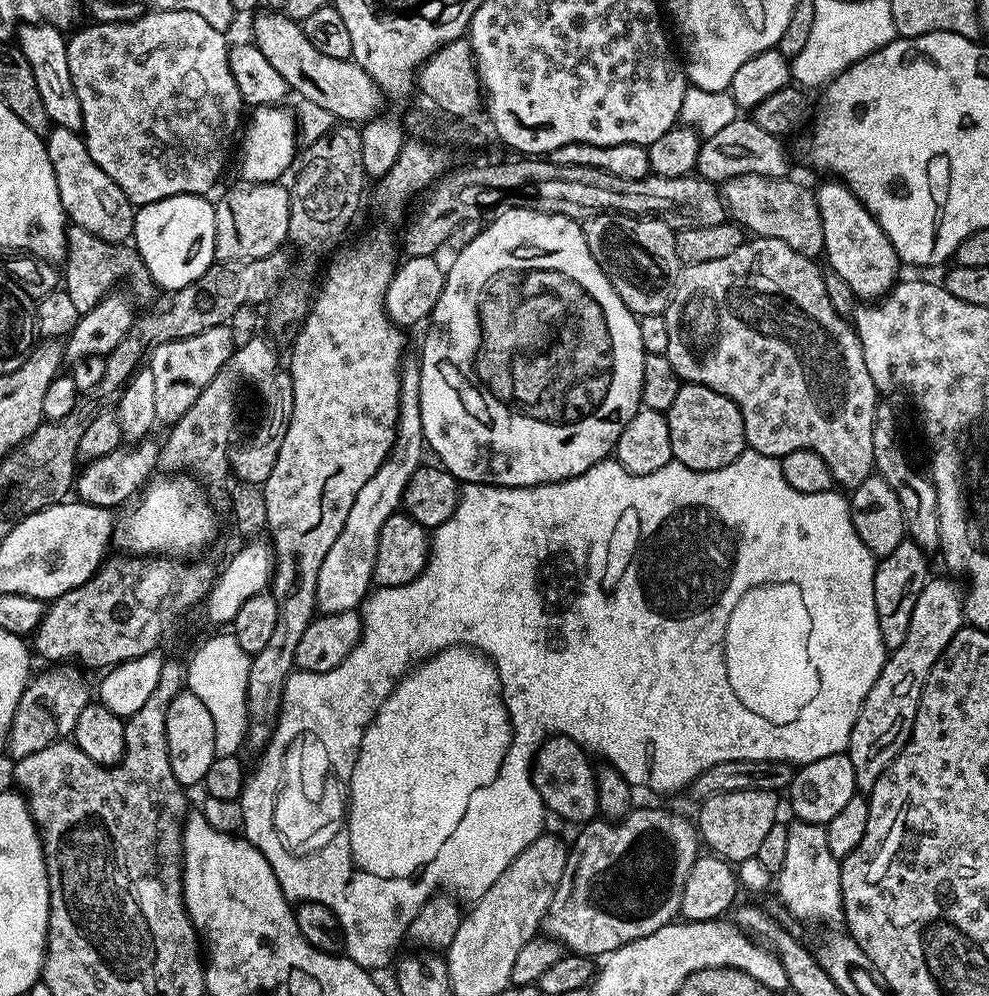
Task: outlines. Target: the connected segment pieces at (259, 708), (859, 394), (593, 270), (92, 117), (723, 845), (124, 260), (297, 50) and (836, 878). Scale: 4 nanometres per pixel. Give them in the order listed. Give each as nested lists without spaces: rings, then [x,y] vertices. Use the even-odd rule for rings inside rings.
[[[380,236],[346,249],[329,266],[324,285],[321,288],[319,285],[308,314],[290,344],[292,361],[286,364],[286,370],[292,376],[294,410],[286,438],[282,438],[282,450],[278,450],[278,462],[274,462],[274,471],[262,485],[266,498],[267,531],[272,532],[270,543],[274,567],[270,591],[274,602],[278,602],[278,626],[274,626],[270,643],[252,657],[250,678],[246,678],[246,744],[249,749],[263,750],[272,740],[276,720],[280,716],[286,678],[292,675],[296,663],[294,650],[298,650],[298,641],[318,612],[318,570],[322,570],[322,562],[326,562],[330,546],[334,546],[342,526],[346,526],[346,514],[350,514],[350,506],[354,506],[358,490],[374,478],[396,441],[400,366],[406,359],[405,333],[388,316],[386,290],[397,267],[397,261],[392,261],[391,242]]]
[[[758,236],[745,239],[734,254],[727,258],[718,258],[714,262],[698,262],[689,264],[681,271],[680,279],[676,281],[676,289],[672,292],[672,301],[668,303],[662,315],[666,322],[666,334],[670,338],[670,346],[666,353],[670,366],[680,376],[681,381],[690,384],[701,384],[734,402],[742,414],[744,423],[744,438],[747,447],[753,453],[762,456],[785,456],[794,450],[814,450],[819,454],[826,466],[830,466],[830,474],[837,485],[845,490],[857,488],[861,482],[874,472],[874,422],[878,403],[878,393],[874,386],[874,378],[870,378],[870,370],[866,370],[866,358],[862,354],[860,340],[856,329],[847,319],[840,317],[826,294],[823,285],[821,265],[816,265],[815,259],[798,254],[786,246],[786,242],[778,242],[774,238]]]
[[[506,210],[506,214],[487,221],[482,232],[478,234],[478,238],[466,246],[465,249],[457,251],[454,258],[456,258],[456,261],[454,261],[452,265],[450,263],[447,265],[446,275],[444,277],[444,289],[426,324],[428,333],[424,336],[424,349],[418,353],[420,362],[420,409],[422,410],[424,442],[430,449],[431,455],[433,452],[433,454],[440,459],[437,460],[439,467],[456,477],[457,481],[463,482],[468,486],[535,488],[537,486],[551,486],[551,484],[559,480],[575,480],[578,474],[590,470],[590,466],[594,466],[599,460],[609,459],[609,457],[613,455],[622,430],[626,430],[630,418],[634,418],[634,414],[640,411],[642,407],[640,402],[640,395],[642,394],[642,362],[644,361],[646,353],[642,346],[639,319],[636,313],[631,312],[629,308],[624,305],[622,298],[618,298],[614,286],[610,286],[606,274],[602,274],[600,264],[594,262],[594,254],[590,254],[590,246],[586,246],[583,227],[581,227],[577,221],[571,220],[569,216],[563,216],[562,214],[550,214],[549,212],[539,212],[538,210]]]
[[[148,10],[143,16],[130,22],[121,24],[92,22],[89,25],[89,28],[84,28],[81,32],[73,31],[71,33],[73,36],[67,37],[66,62],[70,66],[70,78],[74,82],[74,94],[78,94],[78,106],[82,106],[82,122],[84,123],[82,135],[90,158],[94,158],[94,162],[98,162],[98,166],[102,166],[102,170],[106,170],[106,174],[110,174],[110,178],[118,182],[122,194],[126,194],[126,198],[133,206],[158,202],[172,195],[207,197],[211,193],[211,188],[215,186],[216,179],[223,174],[224,167],[228,164],[228,155],[231,152],[233,155],[234,141],[241,131],[242,121],[246,116],[246,105],[228,61],[230,40],[227,39],[229,37],[225,33],[214,30],[214,26],[206,22],[206,18],[201,18],[199,14],[190,14],[190,10],[166,10],[165,12]]]
[[[734,790],[730,794],[714,794],[705,798],[700,807],[698,836],[713,853],[722,859],[738,865],[746,858],[758,854],[758,846],[766,834],[778,823],[781,797],[770,790]]]
[[[69,227],[68,254],[62,264],[62,288],[70,294],[75,308],[82,314],[94,310],[94,306],[98,306],[98,302],[102,302],[102,298],[119,285],[116,284],[119,280],[129,280],[131,291],[144,300],[150,299],[154,293],[152,279],[135,247],[127,243],[106,242],[90,234],[90,230]]]
[[[257,11],[251,17],[251,43],[262,50],[266,62],[270,62],[270,66],[274,66],[274,70],[286,78],[289,89],[295,95],[297,92],[300,100],[309,100],[317,106],[323,106],[340,122],[367,122],[381,115],[383,108],[380,107],[386,104],[386,97],[374,78],[362,70],[362,66],[358,66],[353,59],[330,58],[322,54],[322,50],[315,48],[314,42],[306,38],[303,27],[283,11],[264,11]]]
[[[802,820],[789,823],[786,862],[782,862],[782,870],[774,880],[774,889],[780,895],[781,902],[788,907],[789,914],[800,920],[809,920],[812,924],[820,924],[823,920],[839,921],[844,911],[840,889],[840,860],[830,854],[830,846],[826,842],[827,833],[828,829],[823,824],[811,824]]]

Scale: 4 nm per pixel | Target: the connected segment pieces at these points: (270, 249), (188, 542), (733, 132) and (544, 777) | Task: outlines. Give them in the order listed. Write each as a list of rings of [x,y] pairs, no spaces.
[[[240,182],[237,188],[232,188],[225,194],[221,200],[215,201],[217,232],[214,234],[214,250],[216,260],[253,260],[254,258],[266,258],[270,254],[281,251],[285,247],[286,241],[289,239],[288,227],[290,226],[290,210],[292,209],[292,194],[287,187],[283,188],[283,183],[273,182],[271,184],[249,184]]]
[[[164,474],[161,477],[161,480],[153,479],[143,489],[139,499],[127,509],[129,512],[117,522],[116,544],[120,547],[117,549],[133,556],[199,557],[216,540],[216,514],[200,492],[201,481],[190,474]]]
[[[737,118],[730,122],[730,126],[718,130],[718,134],[707,137],[701,143],[695,171],[703,179],[713,182],[723,182],[746,174],[784,178],[789,175],[788,152],[784,144],[781,137],[762,130],[762,126],[755,124],[751,118]]]
[[[549,736],[536,751],[536,758],[532,761],[532,781],[542,798],[545,809],[564,820],[569,820],[575,826],[583,826],[589,820],[598,816],[598,794],[596,793],[596,773],[594,764],[591,764],[589,753],[565,736]]]

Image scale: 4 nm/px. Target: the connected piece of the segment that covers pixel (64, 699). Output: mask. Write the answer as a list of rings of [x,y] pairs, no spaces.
[[[79,667],[49,668],[52,669],[42,673],[40,677],[37,675],[29,679],[28,688],[18,702],[18,710],[14,712],[14,722],[10,726],[6,749],[7,755],[12,755],[13,761],[26,758],[38,750],[46,750],[46,746],[71,737],[74,726],[78,722],[78,714],[82,714],[82,710],[90,702],[88,684],[80,677]]]

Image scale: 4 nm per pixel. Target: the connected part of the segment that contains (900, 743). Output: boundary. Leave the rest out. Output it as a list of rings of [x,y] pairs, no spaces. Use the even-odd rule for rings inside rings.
[[[929,579],[928,585],[918,594],[918,602],[914,602],[914,614],[910,614],[910,630],[906,630],[906,638],[902,646],[891,649],[887,653],[886,659],[880,665],[880,673],[870,686],[870,694],[864,696],[862,706],[856,712],[854,726],[848,730],[848,744],[846,753],[854,766],[854,778],[856,779],[857,789],[871,790],[874,782],[894,762],[894,758],[906,746],[906,742],[912,733],[914,718],[918,714],[918,702],[922,698],[922,690],[926,686],[926,678],[930,678],[930,670],[934,662],[950,646],[950,638],[958,634],[958,630],[965,627],[966,617],[964,614],[965,593],[955,584],[957,581]]]

